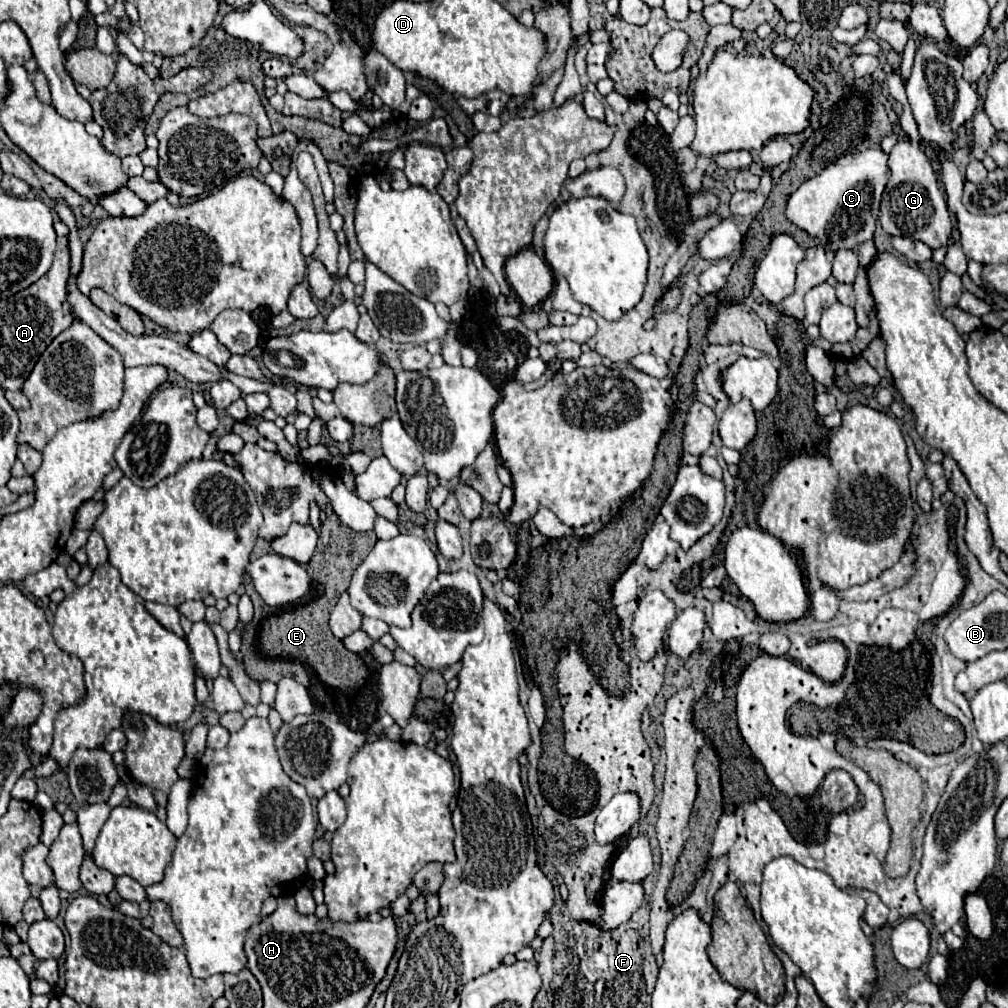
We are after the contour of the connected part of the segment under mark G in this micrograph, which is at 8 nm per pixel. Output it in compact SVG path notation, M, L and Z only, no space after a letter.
M899 140L893 146L889 154L889 180L881 198L879 222L887 234L919 240L931 250L937 250L947 244L953 230L951 214L941 194L937 174L919 144Z

